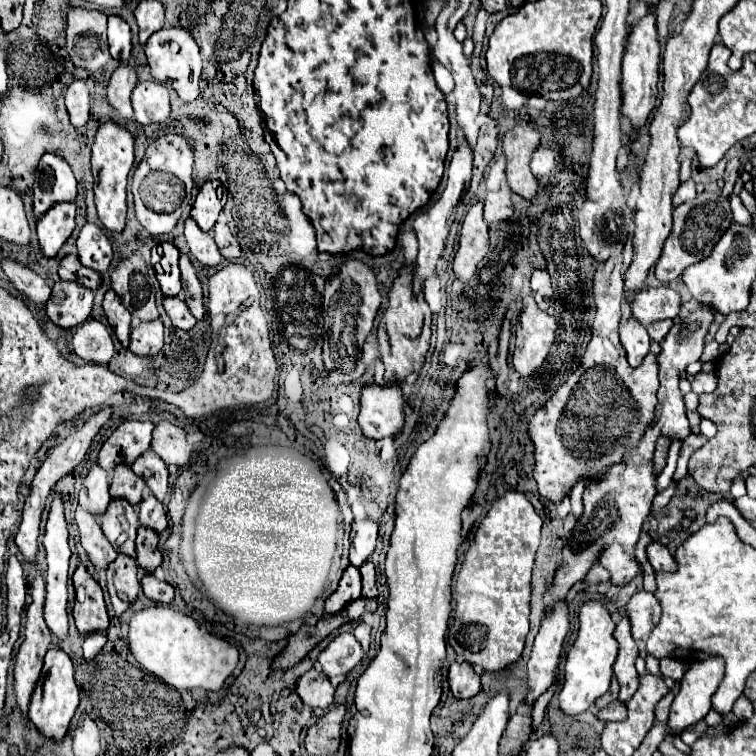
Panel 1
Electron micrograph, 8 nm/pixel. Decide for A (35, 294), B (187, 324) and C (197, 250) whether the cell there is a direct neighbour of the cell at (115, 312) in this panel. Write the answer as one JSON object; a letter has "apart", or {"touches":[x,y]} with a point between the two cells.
{"A":"apart","B":"apart","C":"apart"}

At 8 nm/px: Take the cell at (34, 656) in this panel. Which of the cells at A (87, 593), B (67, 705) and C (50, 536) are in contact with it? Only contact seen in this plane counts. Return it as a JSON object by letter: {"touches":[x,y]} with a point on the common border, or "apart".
{"A":"apart","B":{"touches":[38,680]},"C":{"touches":[43,612]}}

